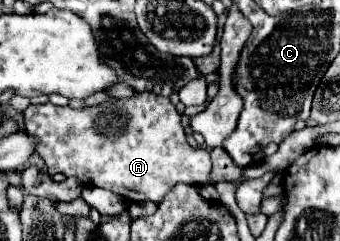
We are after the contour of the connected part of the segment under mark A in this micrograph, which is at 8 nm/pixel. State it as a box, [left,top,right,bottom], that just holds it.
[24,93,210,203]

